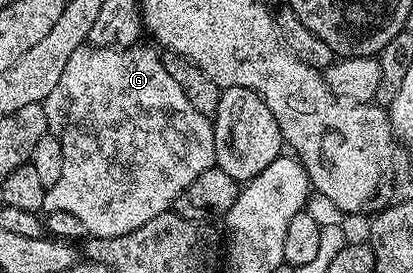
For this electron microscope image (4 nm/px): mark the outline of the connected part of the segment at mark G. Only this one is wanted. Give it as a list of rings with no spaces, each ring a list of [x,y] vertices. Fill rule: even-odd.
[[[85,44],[81,48],[77,48],[77,52],[73,52],[73,56],[69,56],[69,60],[65,63],[65,72],[61,72],[61,80],[57,80],[53,92],[49,92],[47,99],[41,103],[45,108],[48,131],[61,144],[61,156],[63,157],[61,180],[57,180],[57,184],[47,187],[43,210],[47,212],[64,210],[69,212],[69,216],[77,216],[77,220],[81,220],[81,224],[85,224],[87,234],[92,238],[125,236],[129,232],[141,228],[141,224],[149,224],[149,220],[153,220],[153,216],[168,213],[174,207],[177,196],[181,196],[181,192],[185,192],[185,188],[189,188],[189,184],[193,184],[193,180],[197,180],[197,176],[201,176],[201,172],[205,172],[210,166],[215,165],[215,127],[212,119],[208,115],[197,112],[197,108],[193,108],[193,104],[189,104],[189,96],[185,96],[185,92],[181,92],[177,80],[173,80],[173,76],[169,76],[169,72],[165,72],[163,54],[154,45],[151,45],[152,47],[143,45],[136,44],[123,49],[115,49],[113,46]]]

